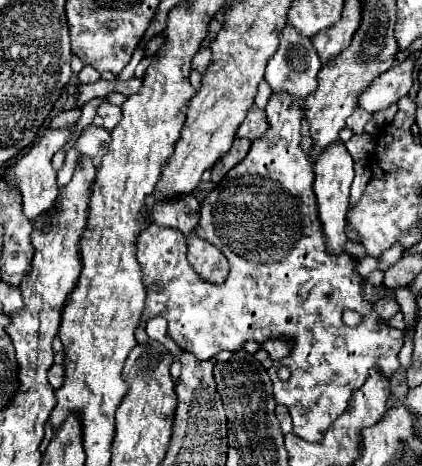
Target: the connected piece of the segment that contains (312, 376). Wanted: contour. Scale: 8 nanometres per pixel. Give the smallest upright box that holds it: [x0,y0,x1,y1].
[137,95,403,443]

